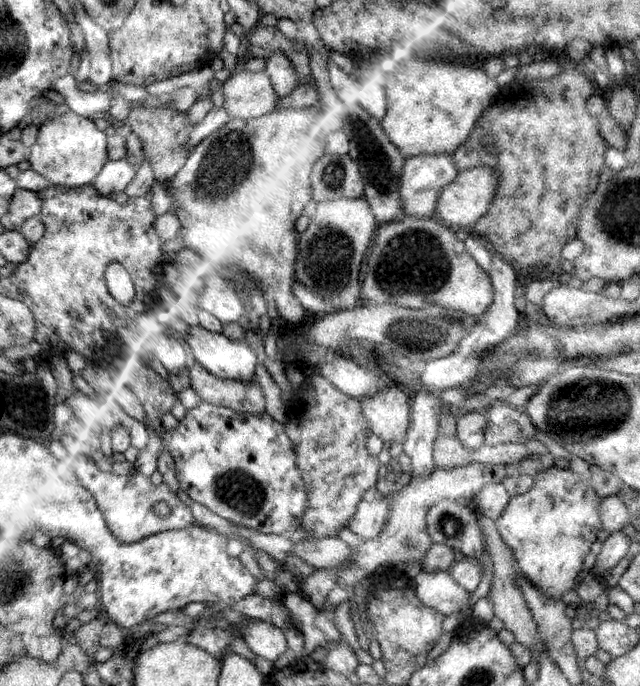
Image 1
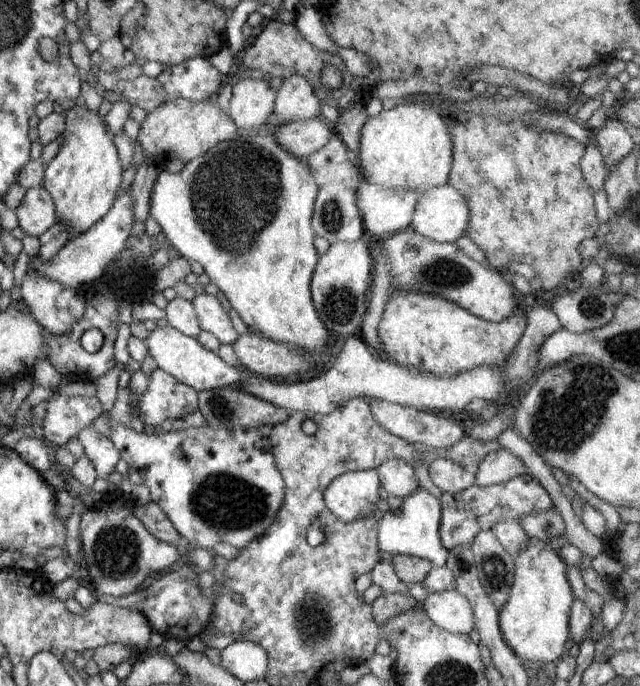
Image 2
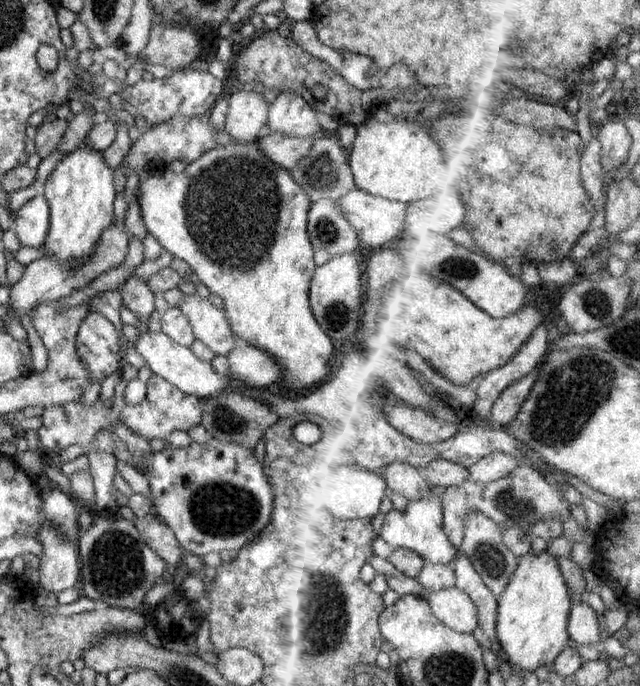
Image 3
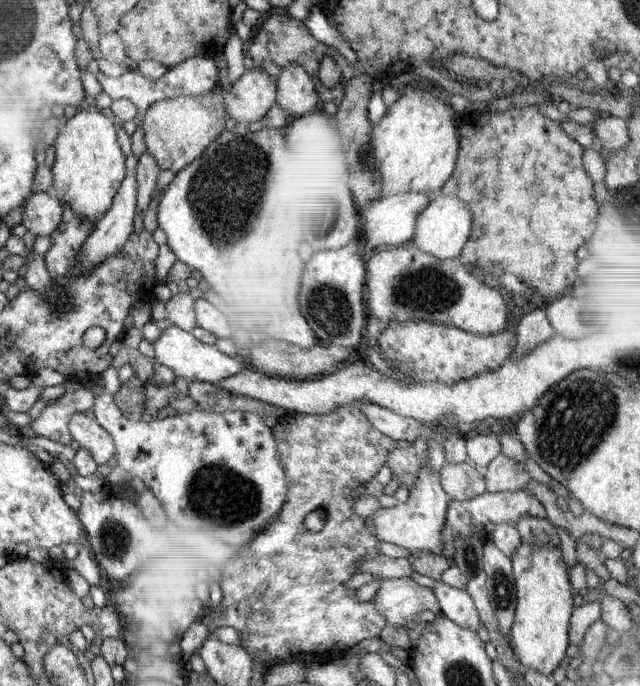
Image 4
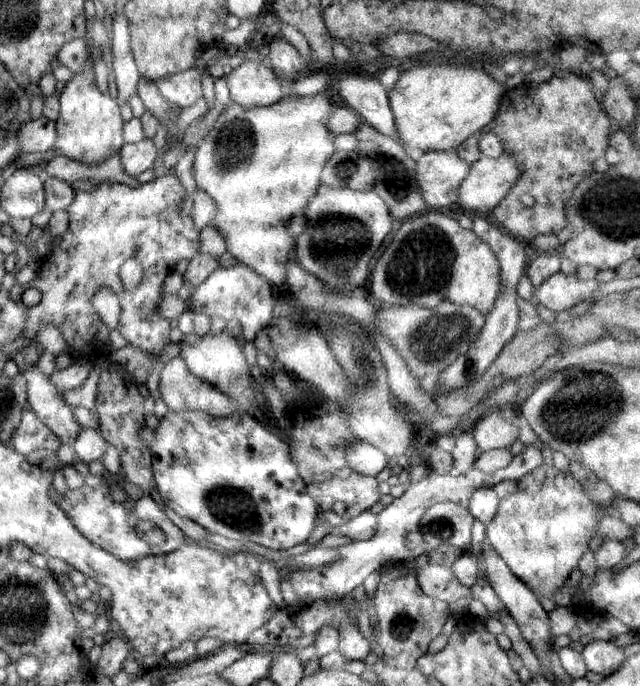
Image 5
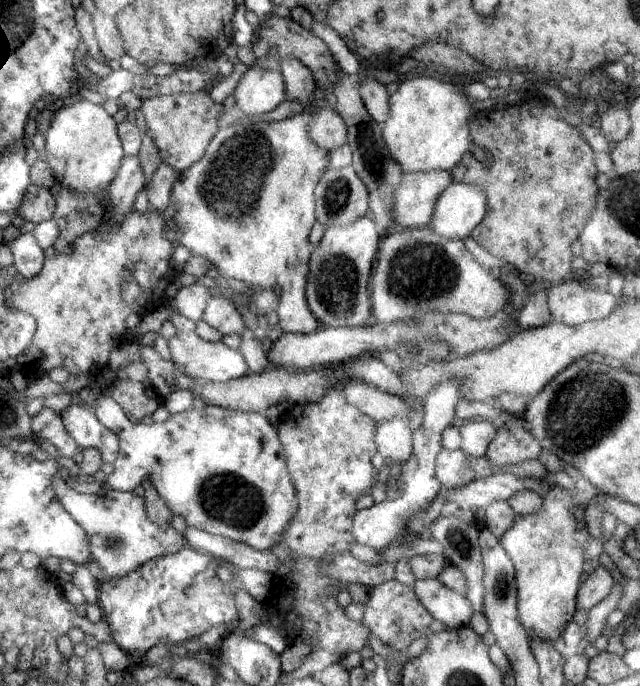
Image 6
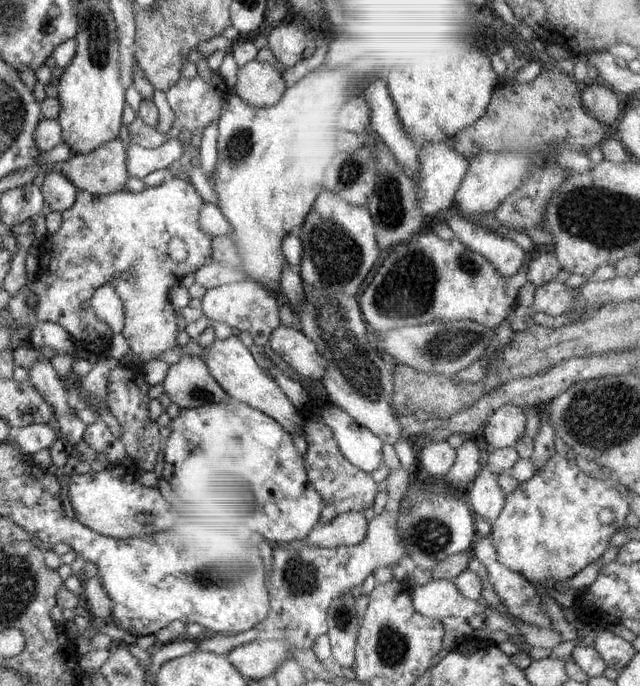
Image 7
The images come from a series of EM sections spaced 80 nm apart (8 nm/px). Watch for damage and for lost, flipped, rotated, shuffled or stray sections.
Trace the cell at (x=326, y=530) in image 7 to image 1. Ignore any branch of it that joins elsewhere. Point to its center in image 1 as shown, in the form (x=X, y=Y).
(x=371, y=518)

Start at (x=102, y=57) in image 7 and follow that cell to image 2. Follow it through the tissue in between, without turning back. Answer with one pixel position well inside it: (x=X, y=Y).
(x=85, y=179)

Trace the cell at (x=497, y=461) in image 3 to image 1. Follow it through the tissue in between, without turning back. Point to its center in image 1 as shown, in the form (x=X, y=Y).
(x=509, y=424)

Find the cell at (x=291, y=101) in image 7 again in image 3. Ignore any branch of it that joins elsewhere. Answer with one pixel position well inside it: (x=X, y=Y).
(x=238, y=220)

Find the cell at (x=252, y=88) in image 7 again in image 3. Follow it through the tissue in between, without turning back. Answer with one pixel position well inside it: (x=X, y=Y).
(x=248, y=112)

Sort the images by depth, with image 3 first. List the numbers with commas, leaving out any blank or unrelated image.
3, 2, 4, 6, 1, 5, 7

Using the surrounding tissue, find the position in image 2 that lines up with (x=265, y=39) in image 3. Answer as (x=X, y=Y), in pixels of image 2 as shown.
(x=267, y=33)

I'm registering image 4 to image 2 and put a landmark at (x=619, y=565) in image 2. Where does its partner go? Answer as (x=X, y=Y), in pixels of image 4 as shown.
(x=613, y=590)

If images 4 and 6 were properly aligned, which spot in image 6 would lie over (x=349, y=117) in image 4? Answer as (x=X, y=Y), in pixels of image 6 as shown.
(x=350, y=115)

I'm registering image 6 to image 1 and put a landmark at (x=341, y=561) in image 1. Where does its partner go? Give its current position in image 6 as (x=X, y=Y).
(x=338, y=570)

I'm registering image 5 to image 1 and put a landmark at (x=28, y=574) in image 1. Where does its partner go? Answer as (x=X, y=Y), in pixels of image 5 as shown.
(x=38, y=604)

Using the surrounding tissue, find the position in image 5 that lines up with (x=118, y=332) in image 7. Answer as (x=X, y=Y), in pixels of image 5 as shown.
(x=112, y=327)

